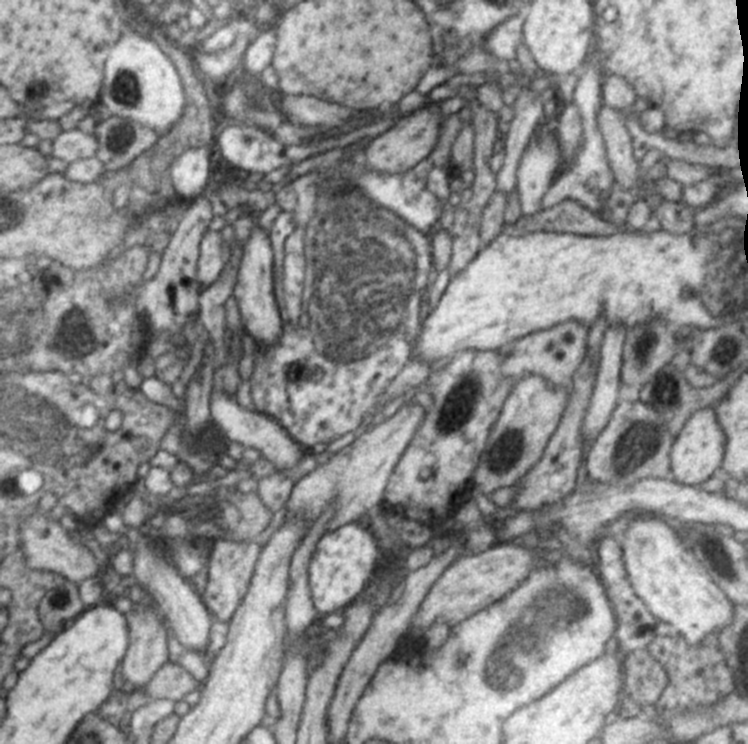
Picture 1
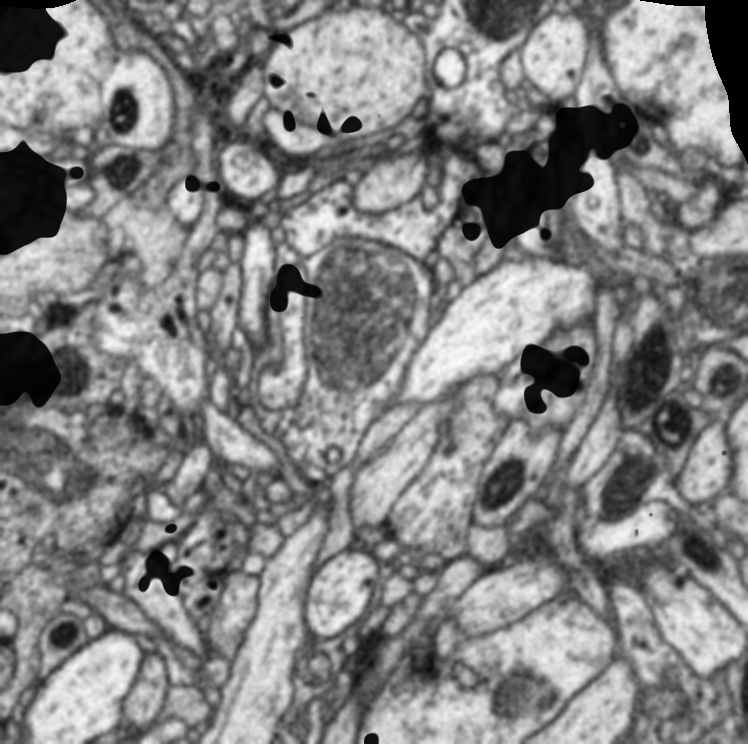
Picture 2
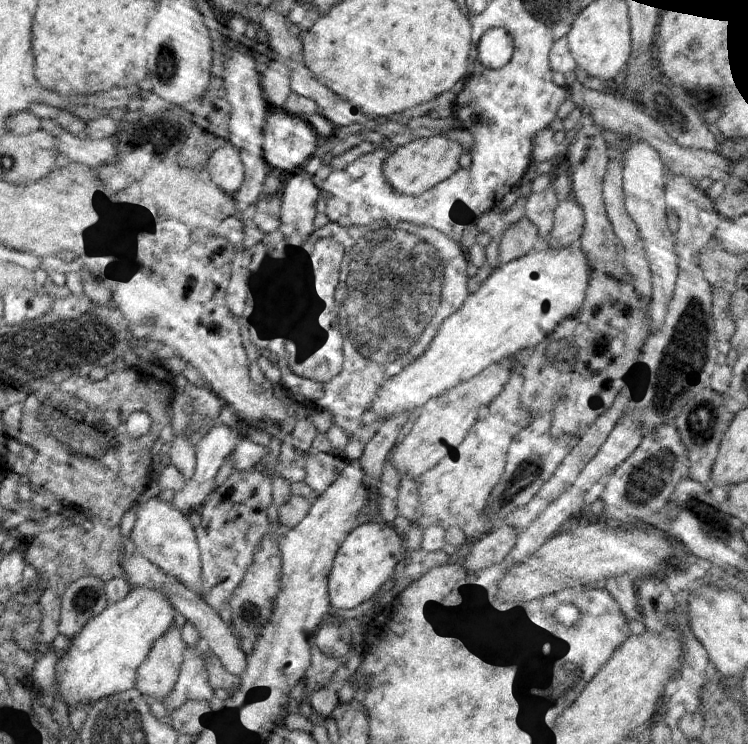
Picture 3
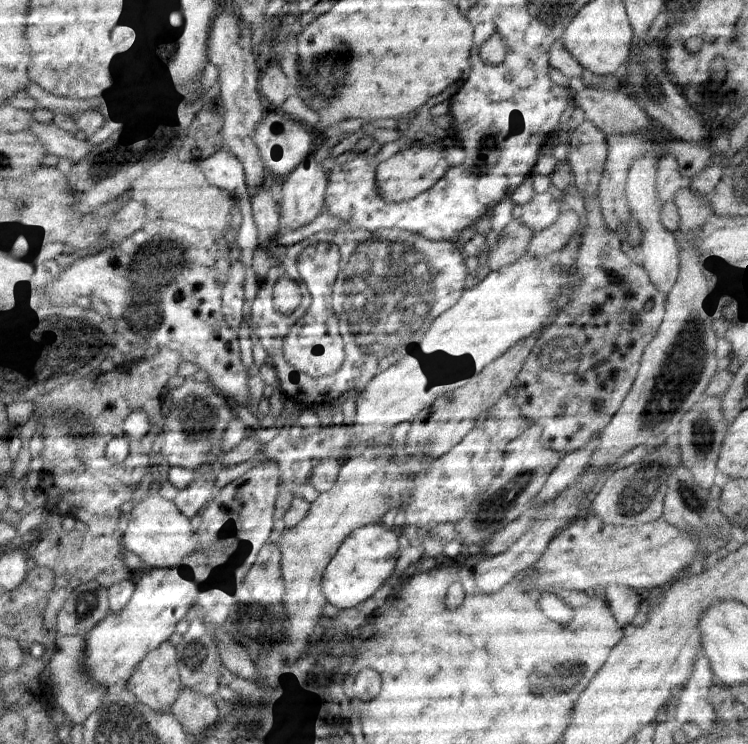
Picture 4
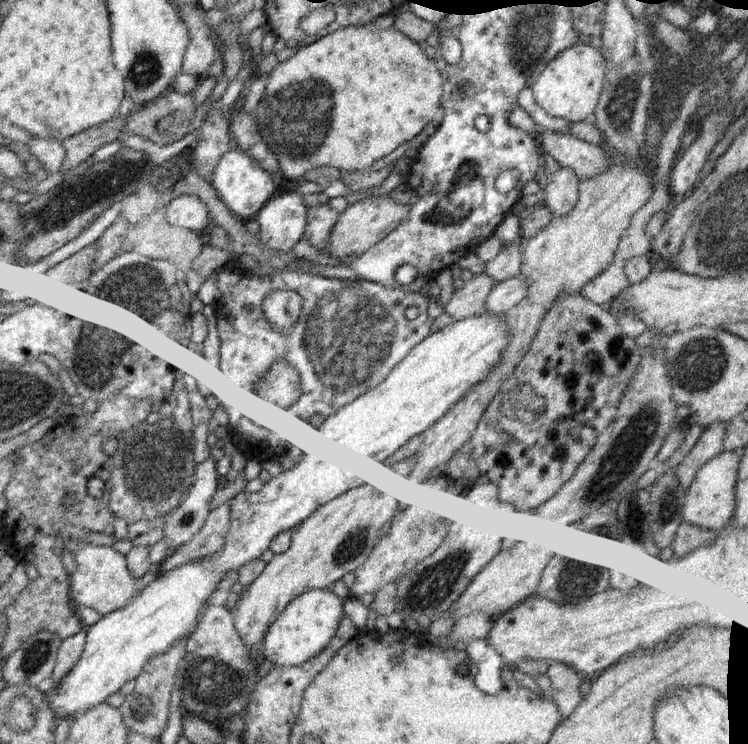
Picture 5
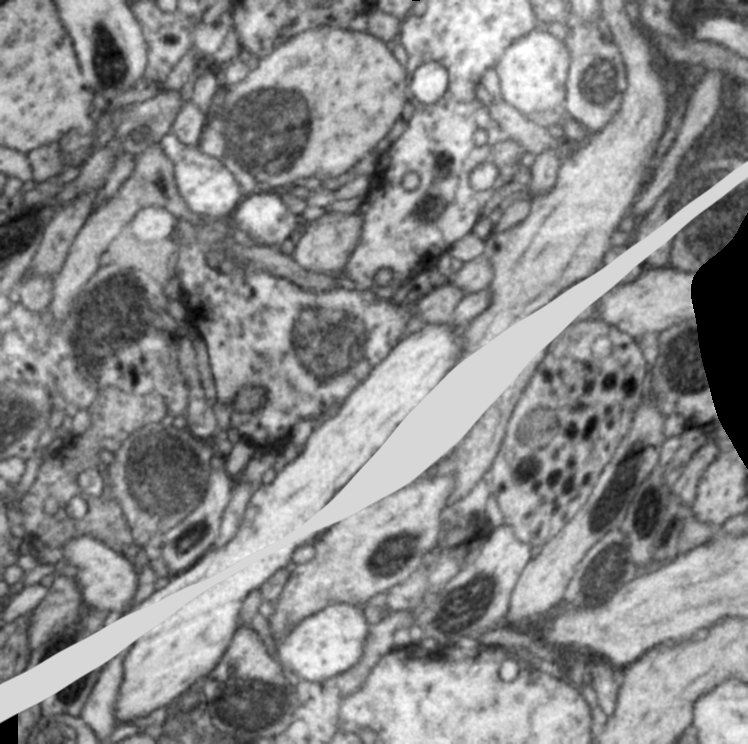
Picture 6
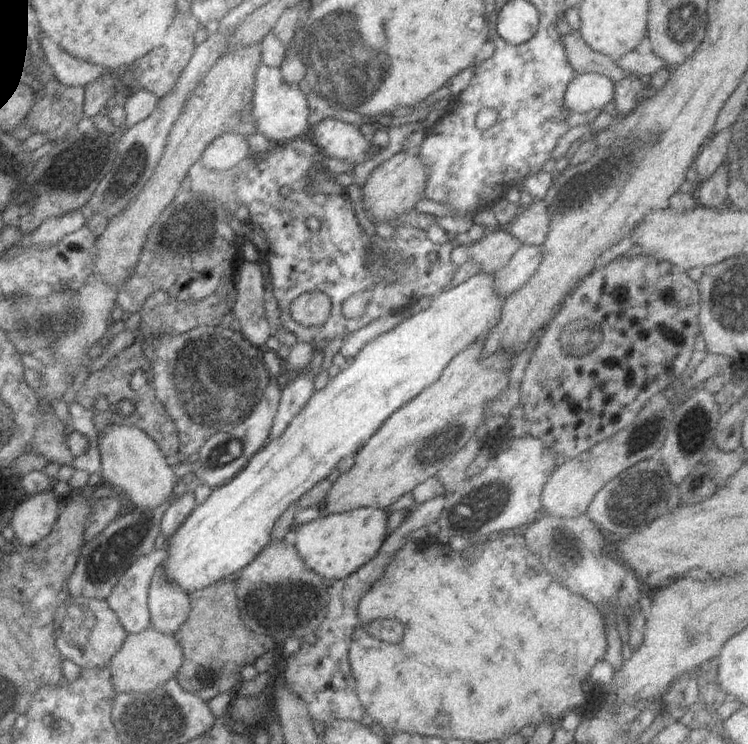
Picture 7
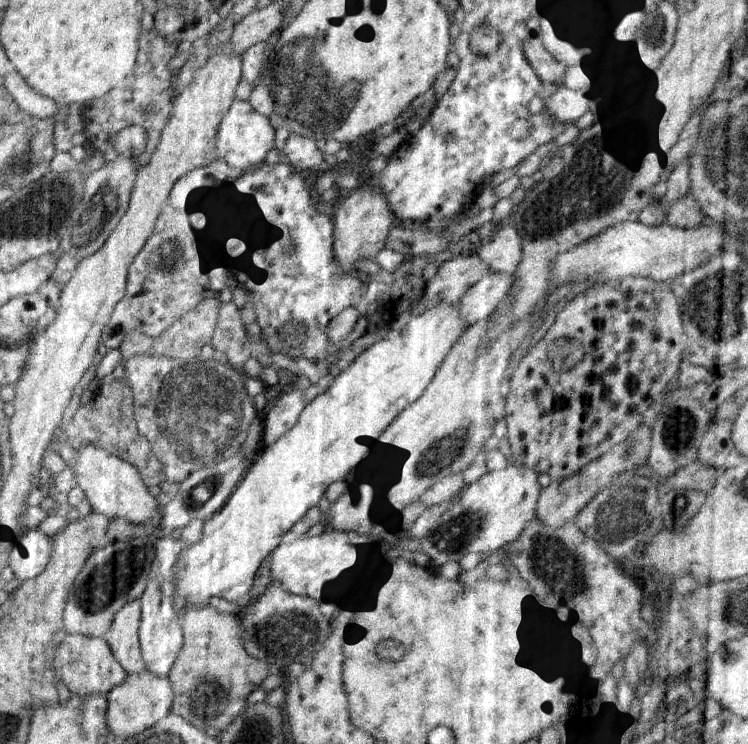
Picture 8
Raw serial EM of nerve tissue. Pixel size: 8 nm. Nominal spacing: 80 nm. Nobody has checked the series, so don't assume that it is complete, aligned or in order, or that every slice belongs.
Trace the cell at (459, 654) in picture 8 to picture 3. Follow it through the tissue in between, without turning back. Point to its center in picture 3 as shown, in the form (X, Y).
(491, 716)

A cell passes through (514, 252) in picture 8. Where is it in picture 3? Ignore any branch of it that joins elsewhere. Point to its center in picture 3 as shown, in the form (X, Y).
(540, 208)

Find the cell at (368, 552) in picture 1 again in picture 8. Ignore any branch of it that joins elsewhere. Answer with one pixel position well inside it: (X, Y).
(327, 567)

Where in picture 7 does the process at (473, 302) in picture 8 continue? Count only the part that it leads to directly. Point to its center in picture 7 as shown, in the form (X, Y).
(523, 267)

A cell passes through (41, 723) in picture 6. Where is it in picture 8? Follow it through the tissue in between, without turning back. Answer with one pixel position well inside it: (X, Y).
(87, 666)

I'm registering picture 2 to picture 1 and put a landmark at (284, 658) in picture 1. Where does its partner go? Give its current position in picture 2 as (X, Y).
(289, 685)

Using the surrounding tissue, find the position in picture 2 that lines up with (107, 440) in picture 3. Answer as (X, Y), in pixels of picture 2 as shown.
(78, 480)

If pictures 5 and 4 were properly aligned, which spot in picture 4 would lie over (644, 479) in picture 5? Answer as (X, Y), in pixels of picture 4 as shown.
(681, 428)

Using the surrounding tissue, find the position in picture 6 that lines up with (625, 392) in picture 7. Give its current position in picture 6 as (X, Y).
(586, 474)

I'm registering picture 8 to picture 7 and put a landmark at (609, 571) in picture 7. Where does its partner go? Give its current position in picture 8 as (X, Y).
(601, 585)

